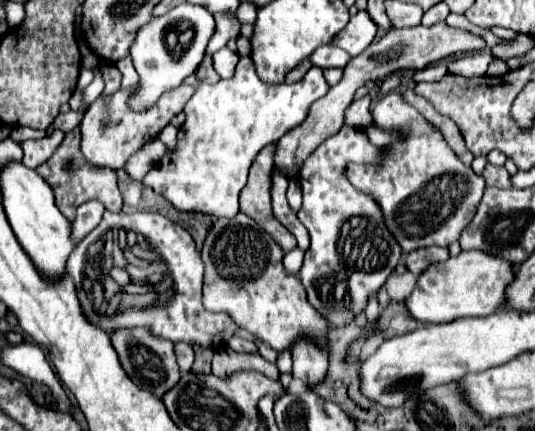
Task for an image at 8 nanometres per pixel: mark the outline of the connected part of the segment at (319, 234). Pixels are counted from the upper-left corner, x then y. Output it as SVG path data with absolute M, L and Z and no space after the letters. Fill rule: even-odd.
M344 125L304 161L298 175L302 189L298 219L308 229L312 241L298 277L308 293L310 305L318 313L324 313L334 327L350 323L356 313L366 309L368 299L386 283L402 253L398 241L384 225L380 205L376 205L370 193L356 189L346 177L350 163L380 165L384 153L386 149L372 147L366 131Z

